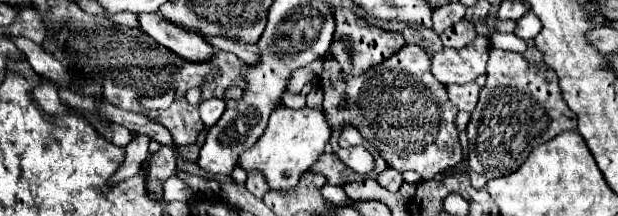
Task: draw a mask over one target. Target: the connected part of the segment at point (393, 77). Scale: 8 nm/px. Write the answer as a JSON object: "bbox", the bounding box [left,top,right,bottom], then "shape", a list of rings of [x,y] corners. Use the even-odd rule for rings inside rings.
{"bbox":[321,45,463,179],"shape":[[[405,45],[375,69],[377,73],[369,69],[365,75],[353,77],[347,75],[333,57],[325,59],[321,85],[325,89],[323,103],[331,105],[329,113],[333,113],[327,115],[327,121],[331,121],[333,129],[331,139],[339,139],[339,131],[345,125],[351,125],[359,129],[363,139],[375,147],[389,167],[397,171],[417,171],[423,179],[433,179],[437,173],[455,167],[463,157],[459,131],[453,123],[457,109],[449,103],[445,85],[435,81],[431,75],[429,55],[419,45]],[[339,97],[347,97],[347,107],[339,107]],[[375,97],[377,105],[381,105],[379,115],[371,115],[375,113]]]}

